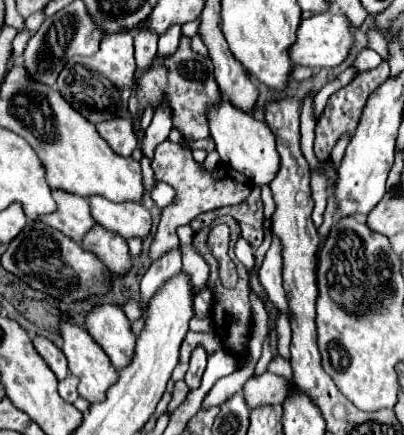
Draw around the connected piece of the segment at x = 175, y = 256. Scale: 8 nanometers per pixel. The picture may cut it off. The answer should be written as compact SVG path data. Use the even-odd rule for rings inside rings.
M173 248L171 252L165 252L159 260L155 260L149 270L145 272L143 280L141 280L141 298L143 298L143 304L141 308L145 310L149 298L157 292L157 288L167 280L171 278L173 274L177 274L181 270L181 252L179 248Z

